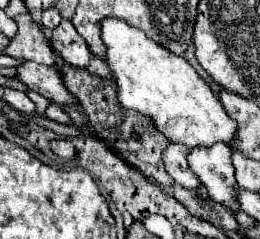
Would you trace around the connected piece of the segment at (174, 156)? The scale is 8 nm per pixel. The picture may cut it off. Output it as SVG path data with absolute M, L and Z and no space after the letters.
M170 143L168 149L164 151L162 159L164 159L164 165L166 165L168 175L170 175L176 183L180 183L180 185L186 187L186 189L196 189L196 187L200 187L202 183L200 183L198 175L194 175L194 173L190 171L190 167L188 167L188 161L186 161L186 155L188 155L188 153L190 153L188 147Z

